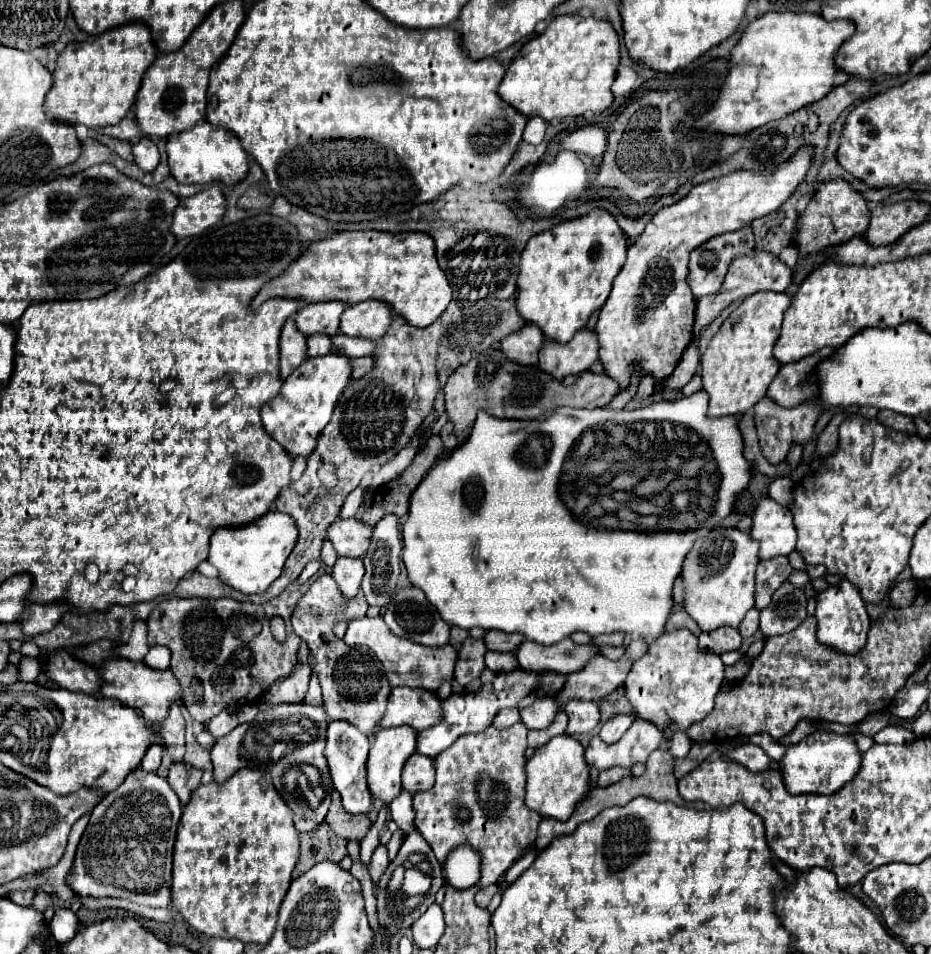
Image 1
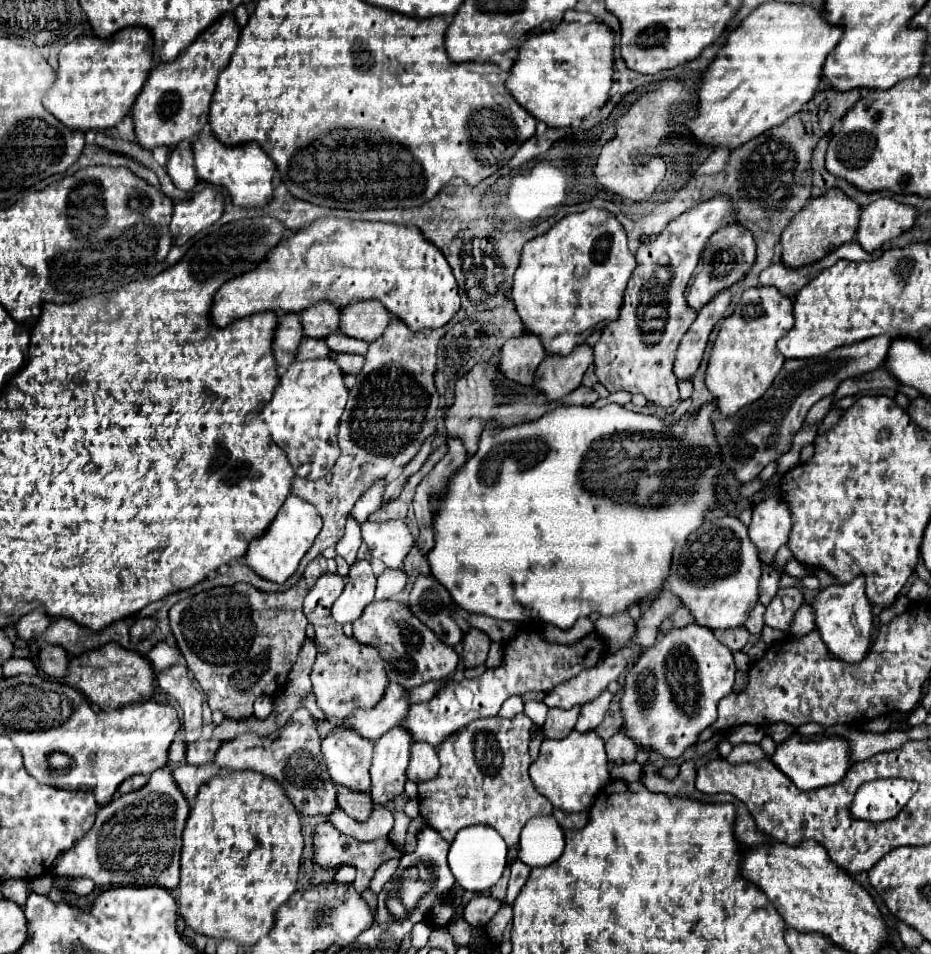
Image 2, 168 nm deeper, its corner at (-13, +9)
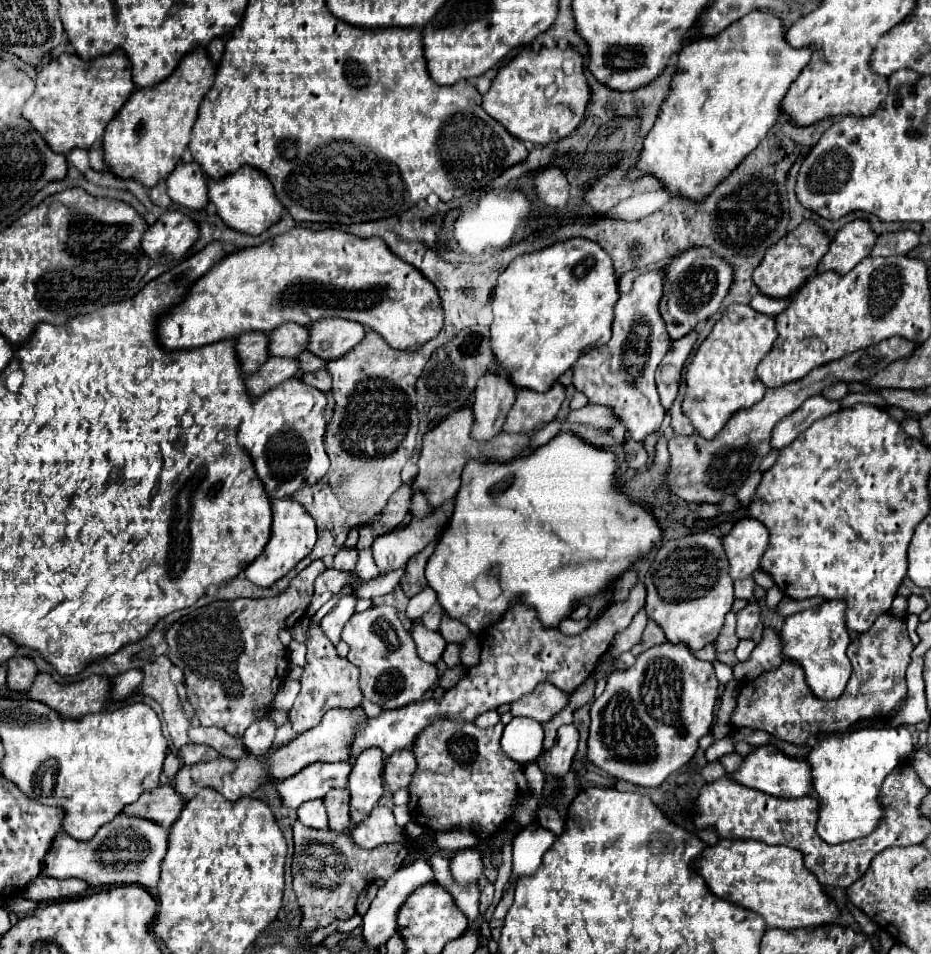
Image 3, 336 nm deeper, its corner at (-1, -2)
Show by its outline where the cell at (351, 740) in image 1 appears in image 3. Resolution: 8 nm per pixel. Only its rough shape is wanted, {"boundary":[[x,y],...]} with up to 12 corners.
{"boundary":[[313,763],[277,785],[285,807],[345,789],[351,763]]}

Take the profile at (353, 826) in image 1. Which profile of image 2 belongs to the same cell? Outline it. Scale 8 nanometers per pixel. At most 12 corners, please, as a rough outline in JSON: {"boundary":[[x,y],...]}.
{"boundary":[[337,786],[337,804],[365,822],[375,810],[369,794]]}

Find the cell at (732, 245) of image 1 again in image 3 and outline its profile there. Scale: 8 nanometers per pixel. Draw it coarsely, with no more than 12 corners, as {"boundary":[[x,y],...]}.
{"boundary":[[709,249],[673,257],[659,313],[671,341],[717,313],[733,269]]}

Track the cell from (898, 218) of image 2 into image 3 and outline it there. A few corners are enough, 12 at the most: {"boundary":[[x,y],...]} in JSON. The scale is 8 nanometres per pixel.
{"boundary":[[855,219],[837,231],[817,273],[849,273],[877,235]]}

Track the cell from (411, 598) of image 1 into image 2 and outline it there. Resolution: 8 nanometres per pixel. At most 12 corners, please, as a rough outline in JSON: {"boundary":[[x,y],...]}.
{"boundary":[[419,576],[409,610],[445,644],[463,632],[451,596],[433,576]]}

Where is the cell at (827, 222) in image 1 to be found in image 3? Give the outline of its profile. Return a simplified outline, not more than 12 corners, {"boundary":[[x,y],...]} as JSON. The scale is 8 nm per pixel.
{"boundary":[[803,221],[753,273],[763,295],[789,297],[829,249],[825,231]]}

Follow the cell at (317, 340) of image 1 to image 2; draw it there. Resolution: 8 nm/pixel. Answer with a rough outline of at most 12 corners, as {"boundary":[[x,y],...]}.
{"boundary":[[303,338],[297,360],[331,356],[323,338]]}

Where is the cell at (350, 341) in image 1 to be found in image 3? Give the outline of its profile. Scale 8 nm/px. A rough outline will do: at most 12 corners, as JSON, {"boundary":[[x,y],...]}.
{"boundary":[[303,351],[299,361],[299,371],[313,373],[325,369],[327,361],[317,355]]}

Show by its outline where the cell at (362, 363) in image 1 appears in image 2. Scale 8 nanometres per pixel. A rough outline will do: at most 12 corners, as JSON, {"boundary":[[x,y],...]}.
{"boundary":[[335,354],[343,372],[357,376],[365,362],[359,354]]}

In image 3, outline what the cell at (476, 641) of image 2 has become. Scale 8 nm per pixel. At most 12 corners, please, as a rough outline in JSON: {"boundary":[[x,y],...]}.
{"boundary":[[459,645],[445,647],[443,661],[447,667],[459,665]]}

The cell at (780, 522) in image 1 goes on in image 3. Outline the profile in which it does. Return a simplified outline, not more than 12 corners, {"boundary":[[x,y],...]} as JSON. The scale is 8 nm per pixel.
{"boundary":[[741,519],[723,537],[733,579],[759,569],[769,533]]}

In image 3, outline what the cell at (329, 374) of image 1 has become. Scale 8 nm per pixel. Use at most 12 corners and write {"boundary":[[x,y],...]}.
{"boundary":[[301,379],[253,401],[237,441],[269,499],[327,473],[325,395]]}

